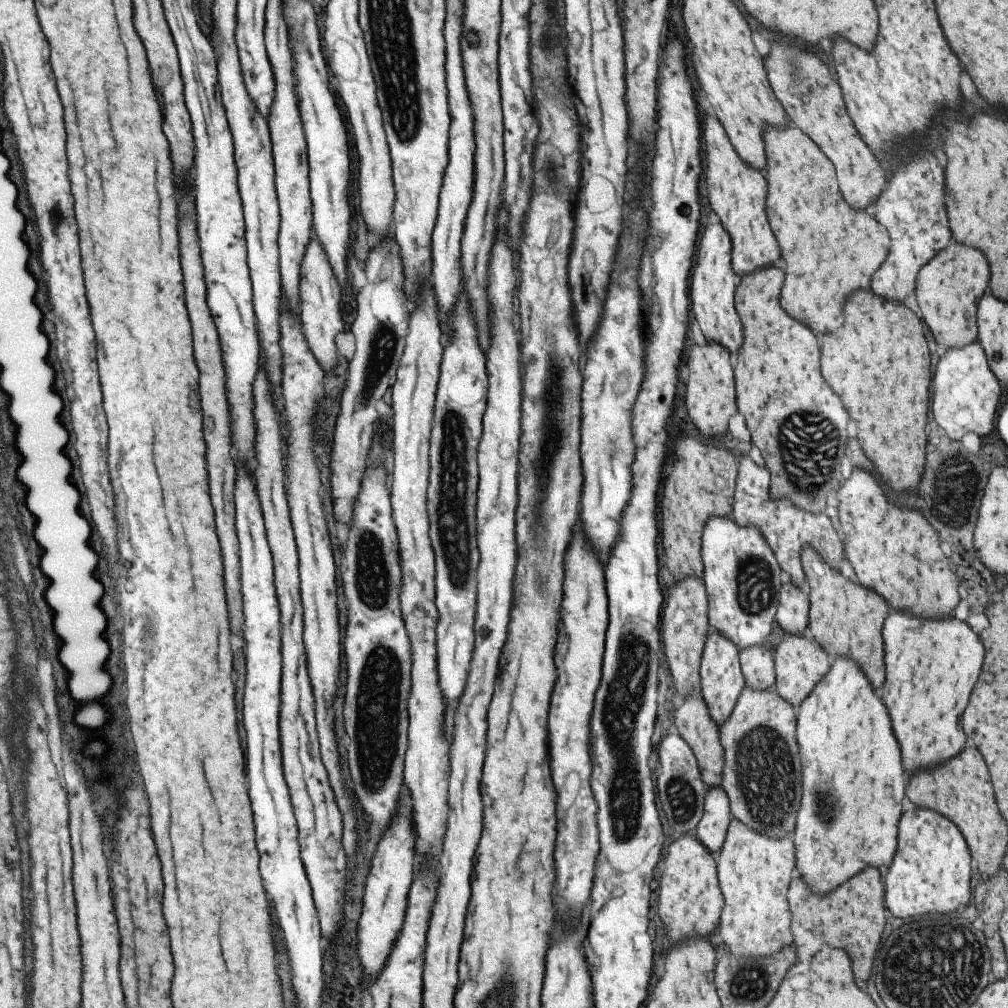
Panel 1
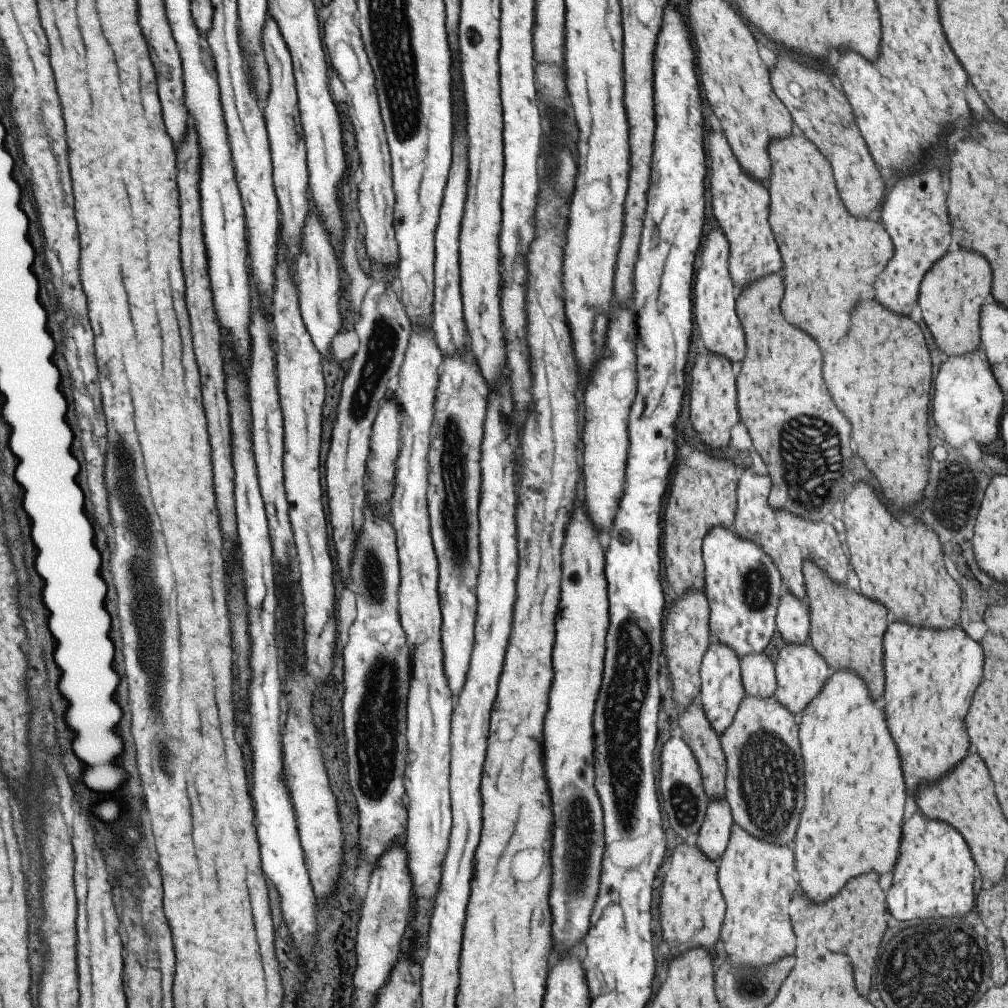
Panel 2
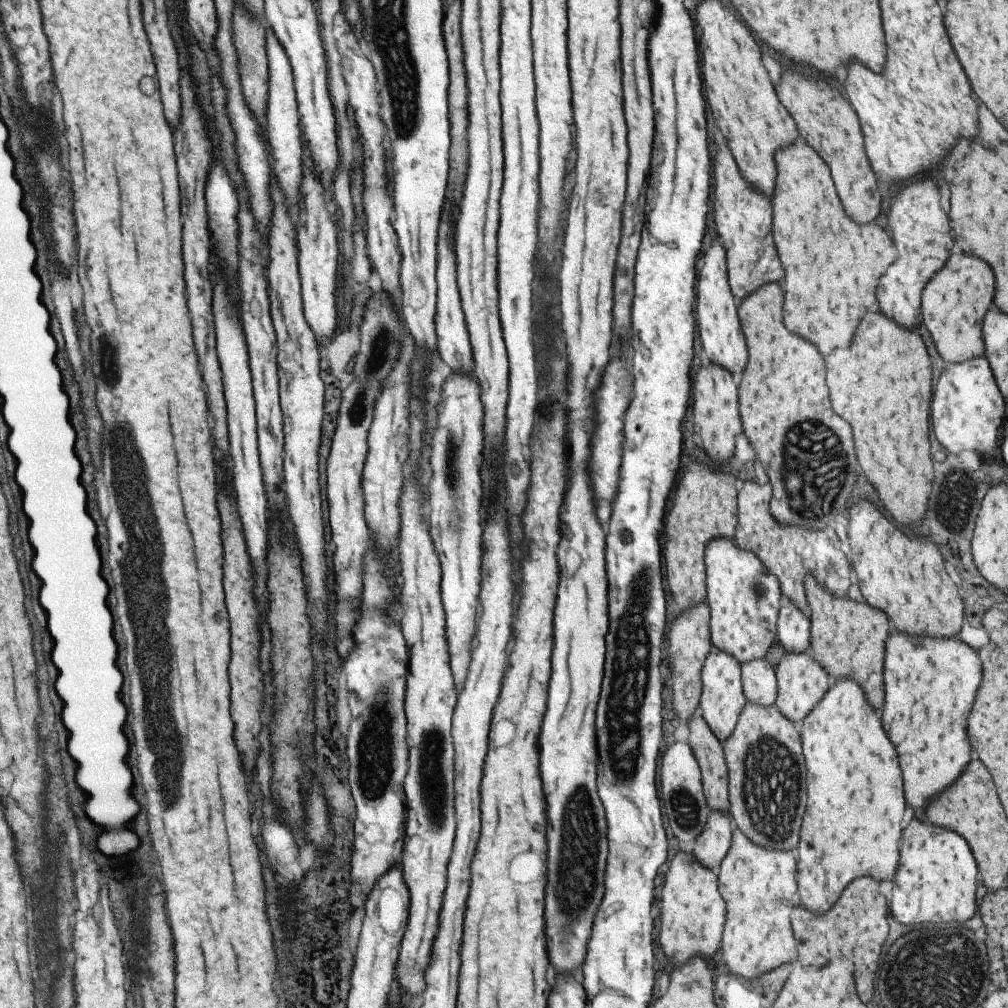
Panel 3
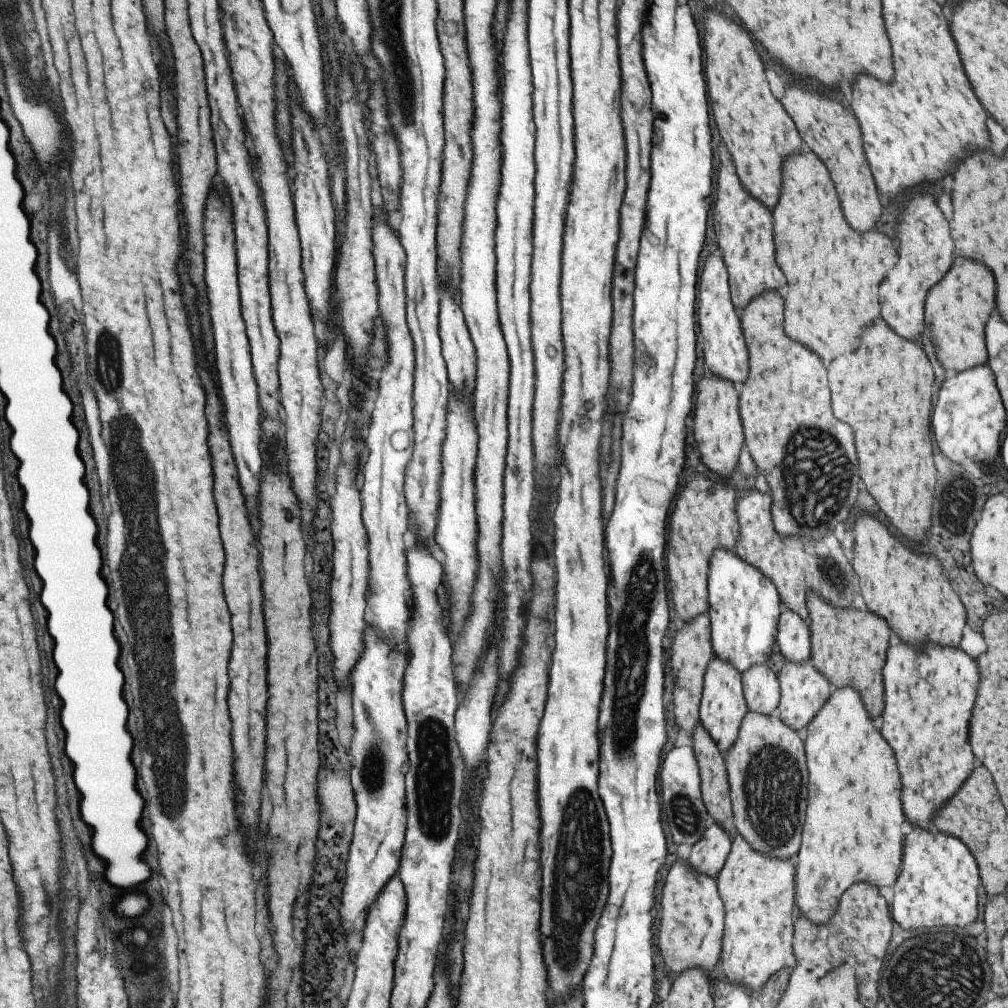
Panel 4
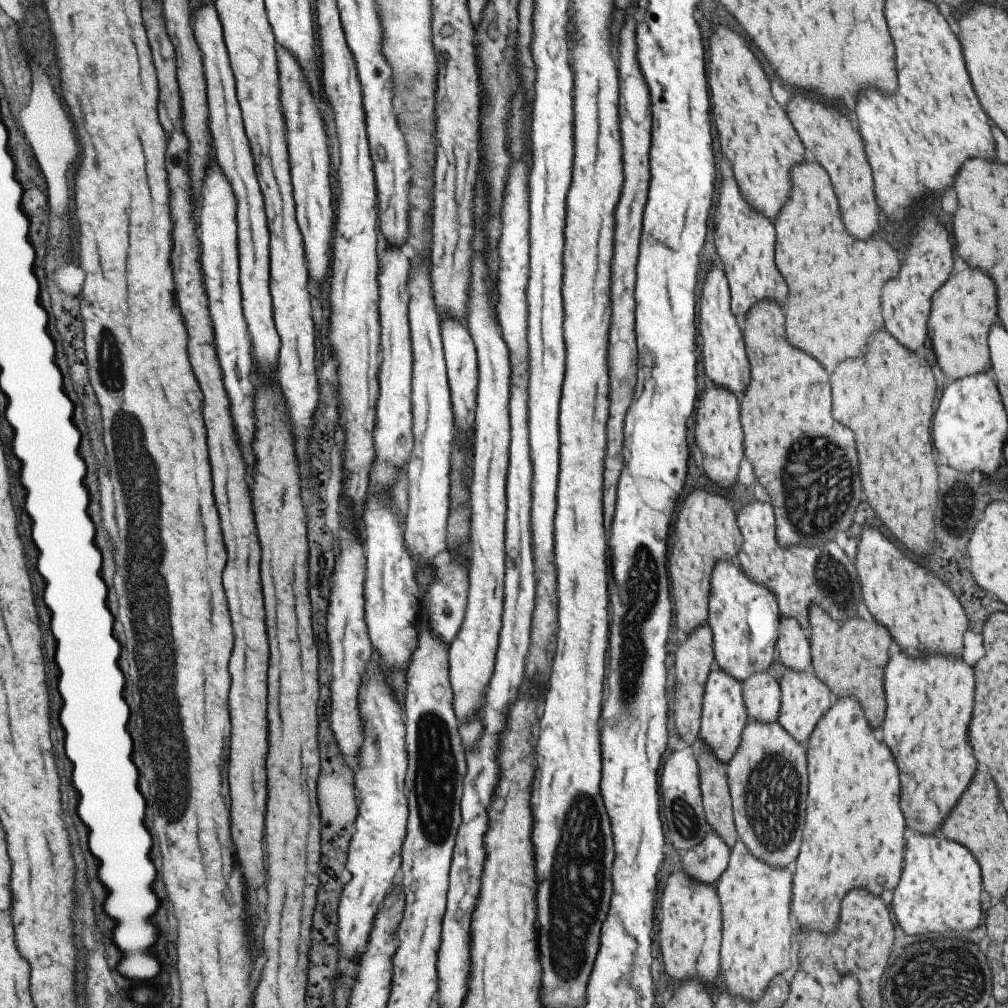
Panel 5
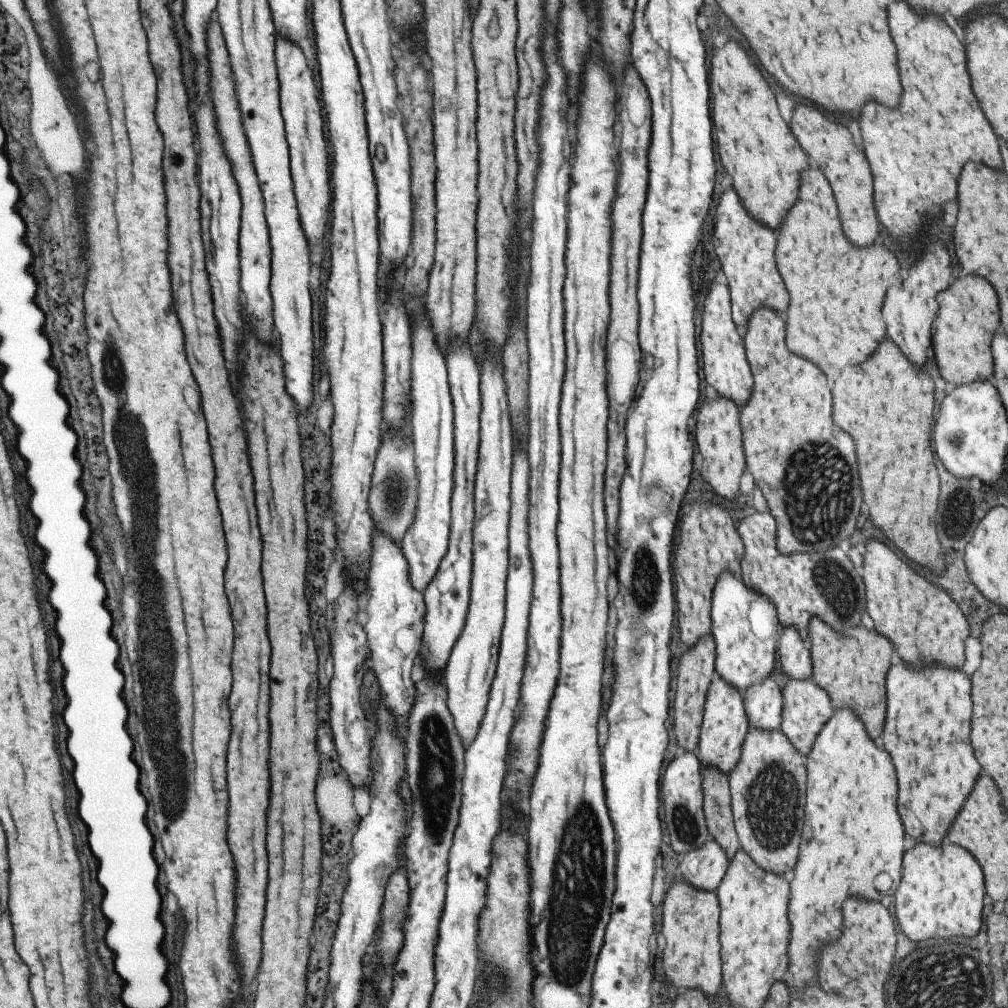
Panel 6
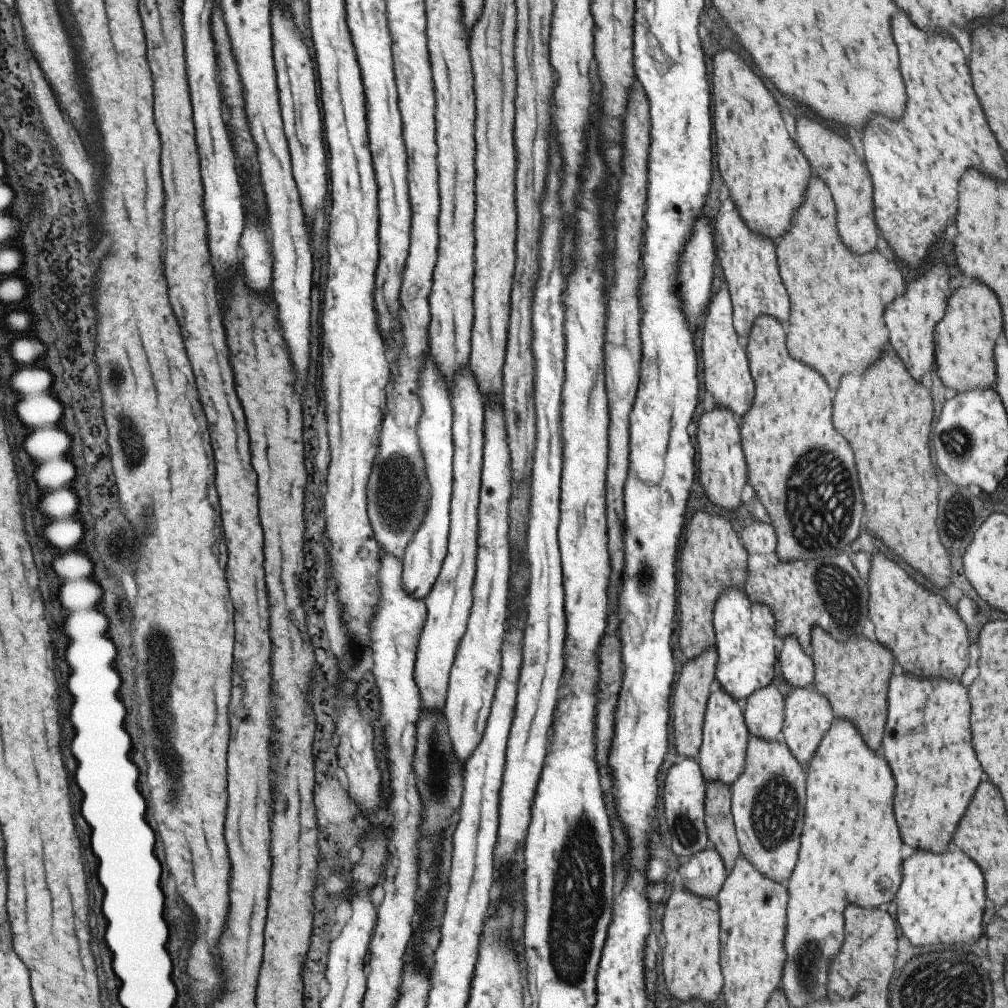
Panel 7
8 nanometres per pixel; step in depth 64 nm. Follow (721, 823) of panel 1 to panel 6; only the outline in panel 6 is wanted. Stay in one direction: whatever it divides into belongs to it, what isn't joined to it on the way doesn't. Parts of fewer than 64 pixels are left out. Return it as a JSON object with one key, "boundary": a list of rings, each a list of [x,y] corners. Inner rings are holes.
{"boundary":[[[710,838],[701,848],[685,854],[679,862],[677,871],[689,886],[703,892],[715,893],[729,861],[721,846]]]}

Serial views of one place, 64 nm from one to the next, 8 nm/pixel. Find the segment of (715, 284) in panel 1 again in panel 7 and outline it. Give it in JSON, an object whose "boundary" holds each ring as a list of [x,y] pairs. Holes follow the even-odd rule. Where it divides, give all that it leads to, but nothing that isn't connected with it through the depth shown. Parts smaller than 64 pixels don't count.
{"boundary":[[[719,288],[713,294],[705,310],[703,330],[701,330],[701,362],[705,392],[711,394],[715,406],[731,410],[733,414],[741,418],[751,406],[754,384],[749,376],[748,358],[744,345],[738,340],[732,325],[732,306],[726,288]]]}

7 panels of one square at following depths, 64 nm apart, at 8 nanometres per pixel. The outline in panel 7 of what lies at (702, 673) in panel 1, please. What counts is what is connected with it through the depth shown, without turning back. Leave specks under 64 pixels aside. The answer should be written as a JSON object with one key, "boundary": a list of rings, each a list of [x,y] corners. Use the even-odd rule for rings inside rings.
{"boundary":[[[713,679],[702,722],[701,746],[696,758],[706,783],[721,782],[730,787],[745,770],[745,748],[749,736],[743,722],[742,707],[742,703],[735,702],[729,694],[725,694],[725,690],[721,690],[717,680]]]}

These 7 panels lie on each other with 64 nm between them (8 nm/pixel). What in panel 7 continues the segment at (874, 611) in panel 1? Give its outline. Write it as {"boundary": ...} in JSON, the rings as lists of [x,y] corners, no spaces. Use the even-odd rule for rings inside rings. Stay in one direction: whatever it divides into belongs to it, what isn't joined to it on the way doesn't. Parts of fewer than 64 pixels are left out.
{"boundary":[[[813,626],[809,655],[814,672],[812,687],[817,694],[825,696],[834,720],[849,720],[861,732],[865,744],[871,750],[877,750],[885,724],[885,692],[887,678],[893,666],[891,652],[879,642],[871,642],[862,636],[837,642],[829,634],[825,634],[825,630]]]}

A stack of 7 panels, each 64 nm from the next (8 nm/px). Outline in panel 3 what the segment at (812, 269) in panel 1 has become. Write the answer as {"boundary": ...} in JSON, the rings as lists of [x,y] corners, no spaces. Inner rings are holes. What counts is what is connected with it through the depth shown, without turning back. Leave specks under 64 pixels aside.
{"boundary":[[[801,138],[791,146],[773,152],[773,160],[777,166],[771,206],[771,232],[775,240],[775,248],[779,260],[783,264],[783,324],[787,330],[801,334],[813,346],[827,354],[833,348],[847,348],[853,336],[853,330],[859,318],[865,312],[877,310],[875,286],[879,276],[897,260],[897,252],[893,241],[884,230],[875,223],[857,226],[851,222],[841,208],[841,202],[831,180],[829,167],[813,152],[813,149]]]}

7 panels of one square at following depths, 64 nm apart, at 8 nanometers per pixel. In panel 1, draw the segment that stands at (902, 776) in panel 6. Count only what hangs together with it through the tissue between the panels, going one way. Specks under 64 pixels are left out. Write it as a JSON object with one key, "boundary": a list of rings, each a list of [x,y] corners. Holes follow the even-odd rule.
{"boundary":[[[901,610],[885,618],[881,634],[885,662],[881,698],[901,748],[903,768],[923,768],[955,756],[963,748],[959,718],[983,660],[977,634],[965,622],[953,618],[919,620]]]}

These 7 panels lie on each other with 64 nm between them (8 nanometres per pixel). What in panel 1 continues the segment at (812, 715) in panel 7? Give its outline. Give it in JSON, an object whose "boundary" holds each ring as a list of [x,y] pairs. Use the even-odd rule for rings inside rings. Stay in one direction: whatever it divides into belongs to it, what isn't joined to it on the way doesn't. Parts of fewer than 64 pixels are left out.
{"boundary":[[[807,632],[801,636],[783,636],[774,652],[773,688],[779,694],[779,698],[789,702],[789,706],[794,709],[799,708],[801,702],[809,696],[809,692],[817,686],[817,682],[827,674],[831,659],[821,650],[821,646],[817,646],[817,642]]]}

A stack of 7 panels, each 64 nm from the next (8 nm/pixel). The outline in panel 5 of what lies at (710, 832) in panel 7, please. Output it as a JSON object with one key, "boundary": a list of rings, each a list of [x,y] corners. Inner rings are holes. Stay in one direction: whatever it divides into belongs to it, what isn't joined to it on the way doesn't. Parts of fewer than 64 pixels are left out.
{"boundary":[[[699,742],[699,756],[697,756],[696,763],[698,764],[698,782],[705,820],[709,828],[731,850],[737,844],[738,838],[732,819],[732,806],[726,781],[726,765],[717,762],[717,758],[713,756],[713,752],[705,748],[705,742]]]}

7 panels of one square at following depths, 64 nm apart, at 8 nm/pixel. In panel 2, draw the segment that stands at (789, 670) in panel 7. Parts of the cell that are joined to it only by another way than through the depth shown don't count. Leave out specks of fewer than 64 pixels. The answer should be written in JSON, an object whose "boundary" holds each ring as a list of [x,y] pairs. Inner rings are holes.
{"boundary":[[[785,587],[779,593],[774,625],[785,644],[805,644],[808,641],[809,618],[806,600],[797,600]]]}

